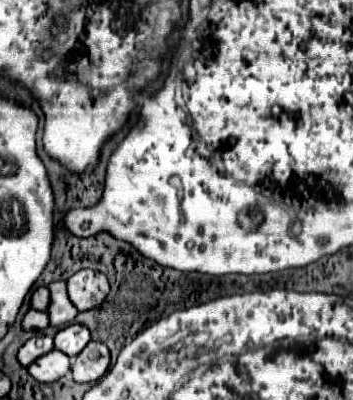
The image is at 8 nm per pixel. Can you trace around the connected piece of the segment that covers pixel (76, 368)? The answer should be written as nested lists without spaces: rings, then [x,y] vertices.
[[[91,341],[77,357],[73,357],[73,365],[71,365],[73,379],[77,383],[85,383],[85,381],[93,383],[105,375],[109,363],[111,363],[111,355],[107,345],[99,341]]]

